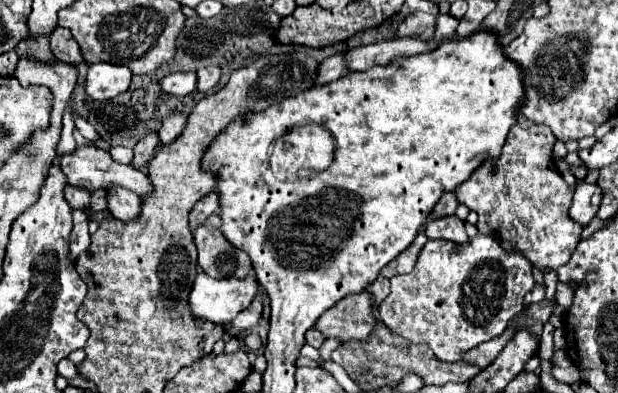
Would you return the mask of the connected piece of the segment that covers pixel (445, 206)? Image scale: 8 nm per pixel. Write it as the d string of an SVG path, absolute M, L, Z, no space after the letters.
M445 192L445 194L441 196L441 200L437 202L437 206L435 206L435 210L433 210L433 214L431 214L429 220L437 218L437 216L449 216L449 214L455 214L457 206L459 206L459 200L455 198L455 192Z

